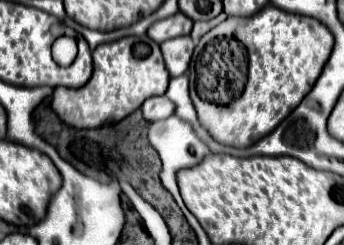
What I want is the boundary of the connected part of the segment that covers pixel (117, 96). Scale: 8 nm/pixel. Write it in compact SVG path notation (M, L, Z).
M126 36L116 42L100 44L94 52L94 74L82 88L54 88L52 110L62 122L74 128L98 128L102 124L120 122L150 96L166 92L170 74L164 66L160 46L144 36Z

